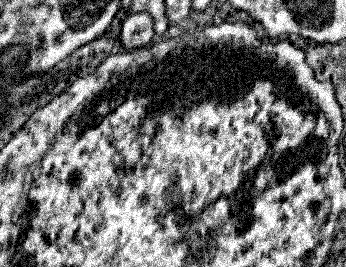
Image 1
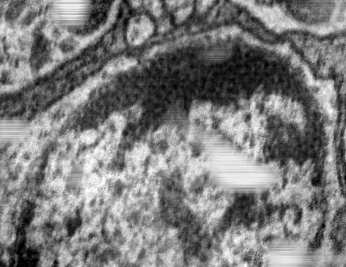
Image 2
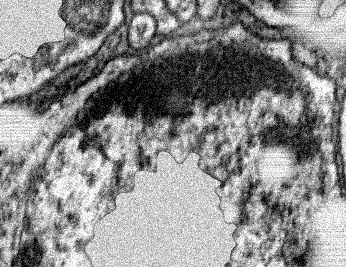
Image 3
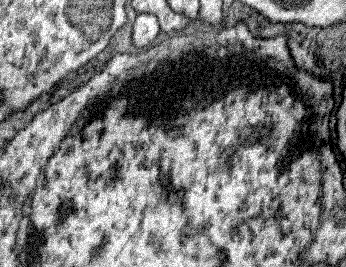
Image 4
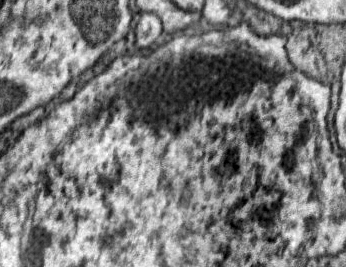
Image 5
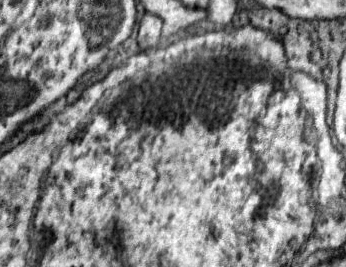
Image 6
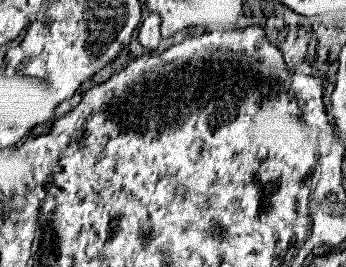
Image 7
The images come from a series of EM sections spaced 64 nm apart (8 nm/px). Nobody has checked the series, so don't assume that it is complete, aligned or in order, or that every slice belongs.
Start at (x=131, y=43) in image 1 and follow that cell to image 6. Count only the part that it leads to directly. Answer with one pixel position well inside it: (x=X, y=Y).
(x=151, y=27)

